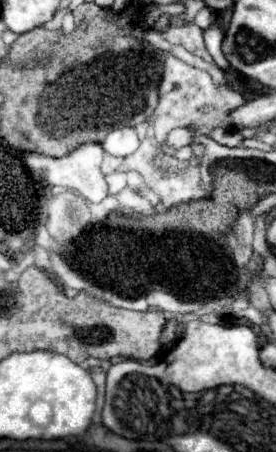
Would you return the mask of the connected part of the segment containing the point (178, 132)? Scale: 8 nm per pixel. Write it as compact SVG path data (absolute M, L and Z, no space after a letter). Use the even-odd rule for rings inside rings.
M177 127L177 129L173 129L173 131L169 133L169 137L167 137L167 145L173 147L173 149L187 147L187 145L193 143L195 133L197 133L195 127Z

